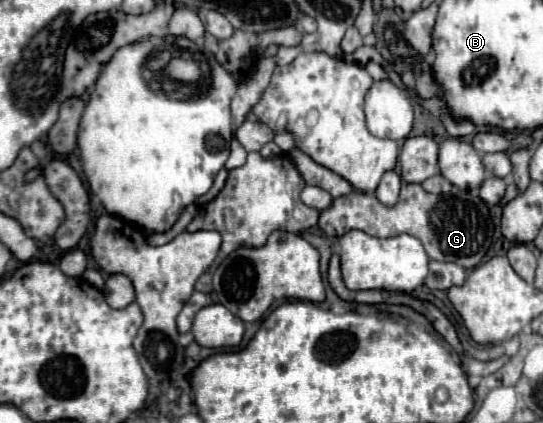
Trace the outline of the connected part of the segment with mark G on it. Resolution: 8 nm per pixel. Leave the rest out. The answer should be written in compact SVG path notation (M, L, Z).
M404 184L396 206L388 208L378 202L374 194L350 192L334 200L332 208L320 212L320 228L340 238L348 230L362 230L376 238L394 238L400 234L412 234L418 238L432 260L454 262L466 270L472 270L486 256L492 242L492 220L488 206L476 192L454 188L448 194L428 194L420 184Z

